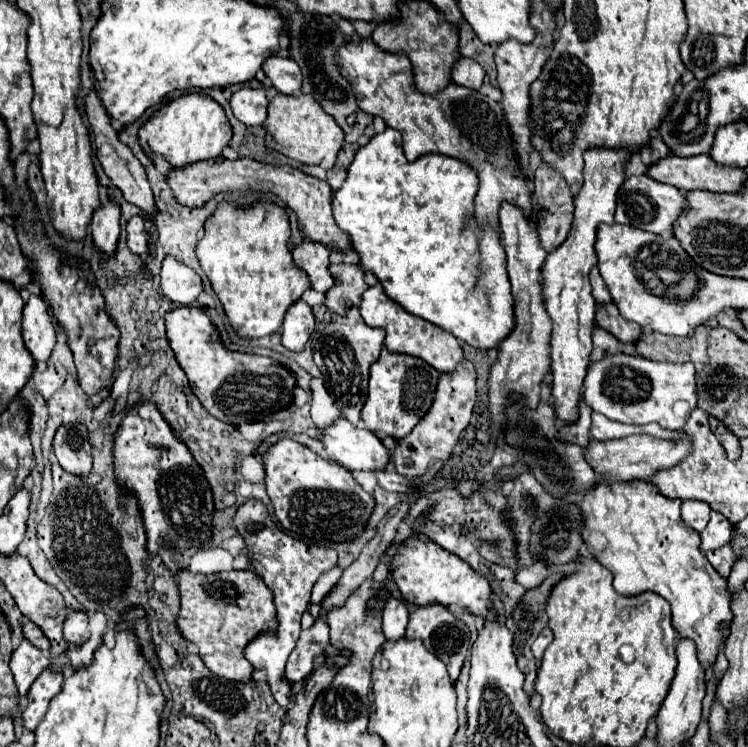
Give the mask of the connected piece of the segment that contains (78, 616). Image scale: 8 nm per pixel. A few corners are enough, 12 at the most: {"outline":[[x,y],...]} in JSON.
{"outline":[[70,610],[64,638],[82,646],[90,638],[88,616]]}

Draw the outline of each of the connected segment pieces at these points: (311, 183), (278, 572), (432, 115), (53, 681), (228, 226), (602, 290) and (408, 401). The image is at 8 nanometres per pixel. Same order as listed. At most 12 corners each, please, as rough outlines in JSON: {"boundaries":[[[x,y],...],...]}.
{"boundaries":[[[252,158],[196,162],[166,176],[178,204],[270,192],[312,242],[354,250],[332,218],[328,182]],[[262,500],[238,506],[234,526],[252,570],[274,594],[274,630],[244,658],[286,708],[282,672],[300,618],[334,548],[282,532]],[[346,40],[356,104],[402,134],[406,160],[478,170],[476,220],[532,212],[500,102],[456,84],[422,96],[406,54]],[[44,670],[28,692],[22,726],[36,730],[64,676]],[[220,204],[196,246],[240,338],[302,352],[314,314],[276,204]],[[596,266],[590,270],[592,296],[598,304],[612,300]],[[386,348],[370,366],[362,420],[408,436],[440,372]]]}

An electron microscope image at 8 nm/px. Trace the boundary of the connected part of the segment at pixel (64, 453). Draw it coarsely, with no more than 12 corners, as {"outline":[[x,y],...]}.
{"outline":[[82,422],[62,424],[52,450],[66,472],[92,470],[92,446]]}

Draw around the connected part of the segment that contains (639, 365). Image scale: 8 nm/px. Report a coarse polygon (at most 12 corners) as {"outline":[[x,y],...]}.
{"outline":[[616,354],[592,362],[584,402],[622,424],[678,430],[694,364]]}

